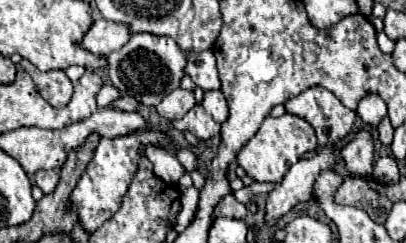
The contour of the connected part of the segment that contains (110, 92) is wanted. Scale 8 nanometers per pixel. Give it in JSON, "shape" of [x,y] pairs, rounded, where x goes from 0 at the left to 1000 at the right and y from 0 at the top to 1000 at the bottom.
{"shape":[[[251,354],[251,370],[241,379],[241,444],[261,444],[276,428],[276,412],[296,403],[296,379],[281,354]]]}

